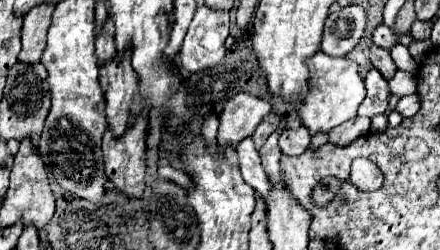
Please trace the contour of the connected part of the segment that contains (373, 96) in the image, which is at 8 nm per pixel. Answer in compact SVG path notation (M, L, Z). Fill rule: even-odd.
M372 68L366 76L366 98L364 102L360 104L358 108L358 116L376 116L376 114L384 114L386 108L388 108L388 100L390 100L390 88L388 88L388 82L384 80L384 76Z

